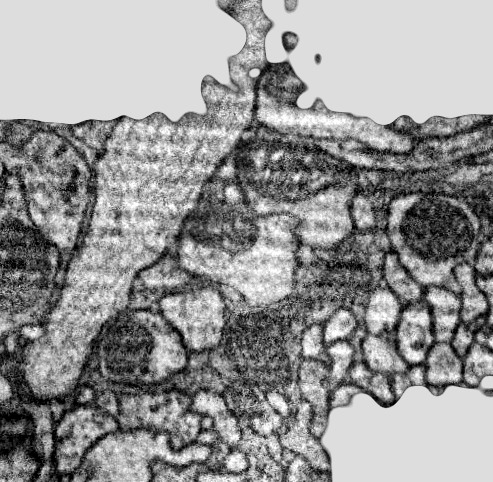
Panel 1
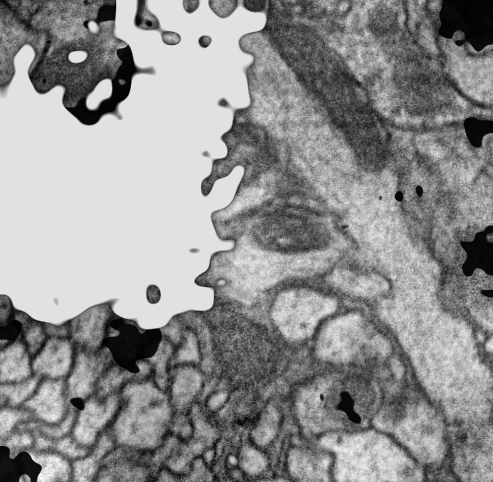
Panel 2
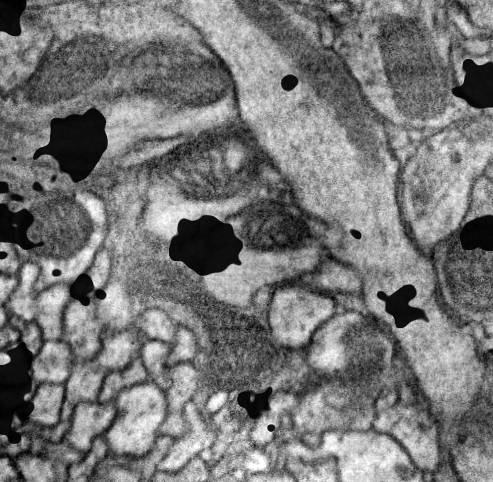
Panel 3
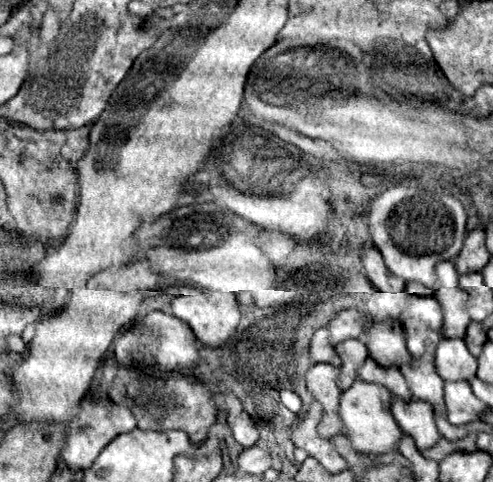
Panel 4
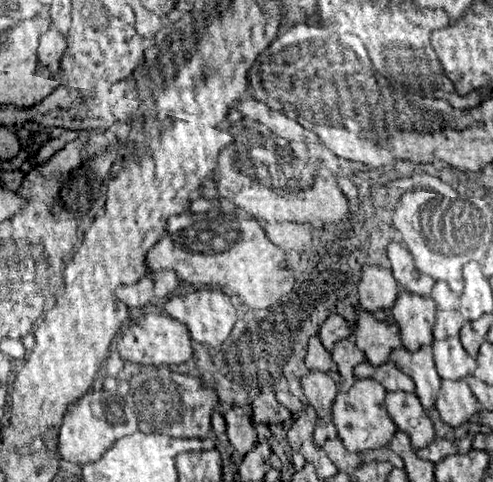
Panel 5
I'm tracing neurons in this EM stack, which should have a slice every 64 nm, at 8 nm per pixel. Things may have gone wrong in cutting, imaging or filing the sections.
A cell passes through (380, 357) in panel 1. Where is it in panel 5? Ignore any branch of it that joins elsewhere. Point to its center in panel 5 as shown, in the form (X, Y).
(378, 333)

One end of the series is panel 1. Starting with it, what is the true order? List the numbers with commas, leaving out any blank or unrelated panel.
1, 3, 4, 2, 5

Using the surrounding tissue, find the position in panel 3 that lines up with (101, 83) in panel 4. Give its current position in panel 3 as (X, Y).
(375, 83)

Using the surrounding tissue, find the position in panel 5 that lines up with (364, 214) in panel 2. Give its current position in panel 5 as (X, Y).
(143, 217)

